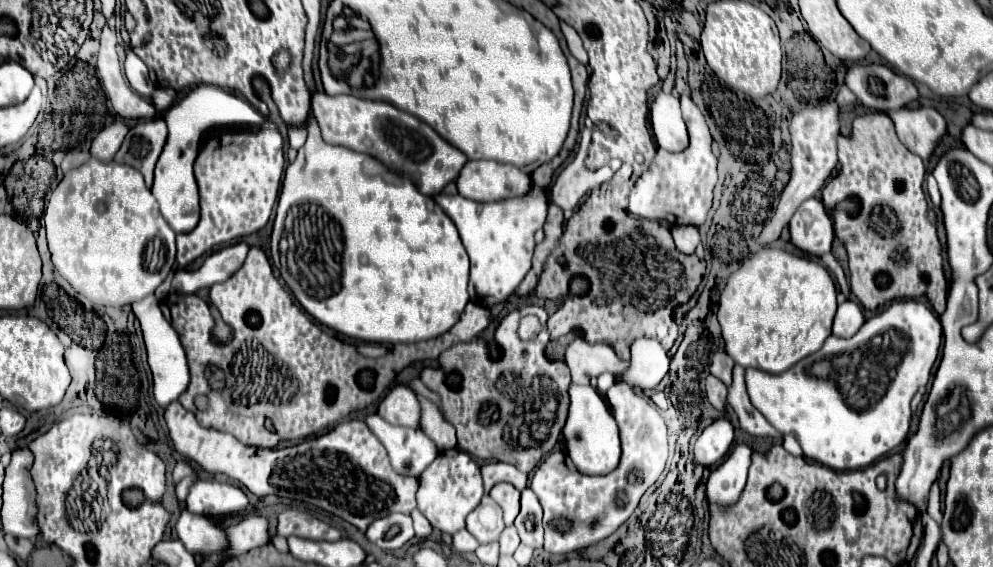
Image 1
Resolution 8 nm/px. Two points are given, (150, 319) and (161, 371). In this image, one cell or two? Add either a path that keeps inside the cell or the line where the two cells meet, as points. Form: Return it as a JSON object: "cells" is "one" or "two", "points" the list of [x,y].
{"cells":"one","points":[[158,345]]}

